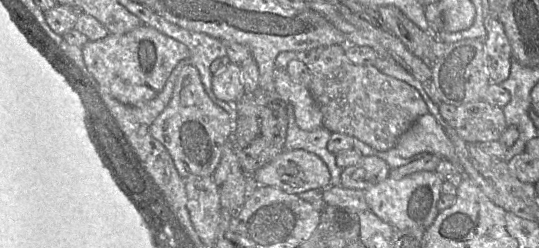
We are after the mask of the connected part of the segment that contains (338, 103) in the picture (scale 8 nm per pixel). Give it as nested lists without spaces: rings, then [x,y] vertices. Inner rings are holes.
[[[340,45],[314,48],[296,52],[297,60],[306,65],[311,74],[309,91],[322,113],[322,124],[331,133],[352,136],[377,151],[387,151],[396,146],[399,138],[421,116],[430,114],[420,93],[404,81],[388,76],[375,66],[353,64]]]

